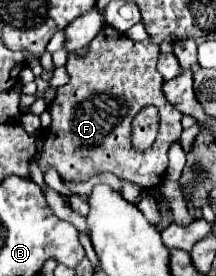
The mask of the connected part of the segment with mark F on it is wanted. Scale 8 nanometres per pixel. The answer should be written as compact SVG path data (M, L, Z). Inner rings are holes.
M104 23L100 33L90 41L86 55L78 57L76 53L70 53L66 61L66 71L70 75L70 83L64 87L58 87L56 97L48 107L50 115L52 115L50 131L56 139L46 139L44 151L40 155L42 159L38 157L42 171L48 165L54 165L56 171L60 173L60 177L68 179L68 181L86 181L96 173L112 171L114 175L134 181L144 189L158 185L162 181L160 175L164 175L166 167L168 167L168 149L176 139L180 139L180 133L182 133L182 125L180 125L182 113L172 103L168 103L166 97L162 95L164 79L156 69L158 55L160 55L160 47L156 43L152 43L152 41L136 43L108 23ZM144 105L156 105L162 113L162 121L160 121L160 129L158 129L158 137L156 137L154 145L138 153L130 145L130 121L136 115L136 111L140 111Z

